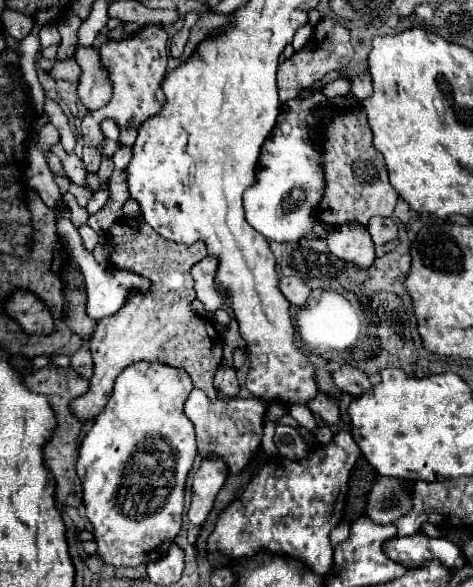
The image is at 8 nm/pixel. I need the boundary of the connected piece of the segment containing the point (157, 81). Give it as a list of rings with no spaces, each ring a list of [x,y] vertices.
[[[143,26],[137,32],[133,32],[129,38],[123,40],[107,40],[101,46],[101,62],[111,72],[113,82],[113,98],[99,110],[89,110],[85,118],[81,120],[81,136],[87,146],[97,148],[103,142],[101,134],[101,120],[111,118],[117,122],[119,128],[135,126],[155,114],[161,112],[165,96],[161,90],[161,82],[167,74],[167,32],[163,26]]]

